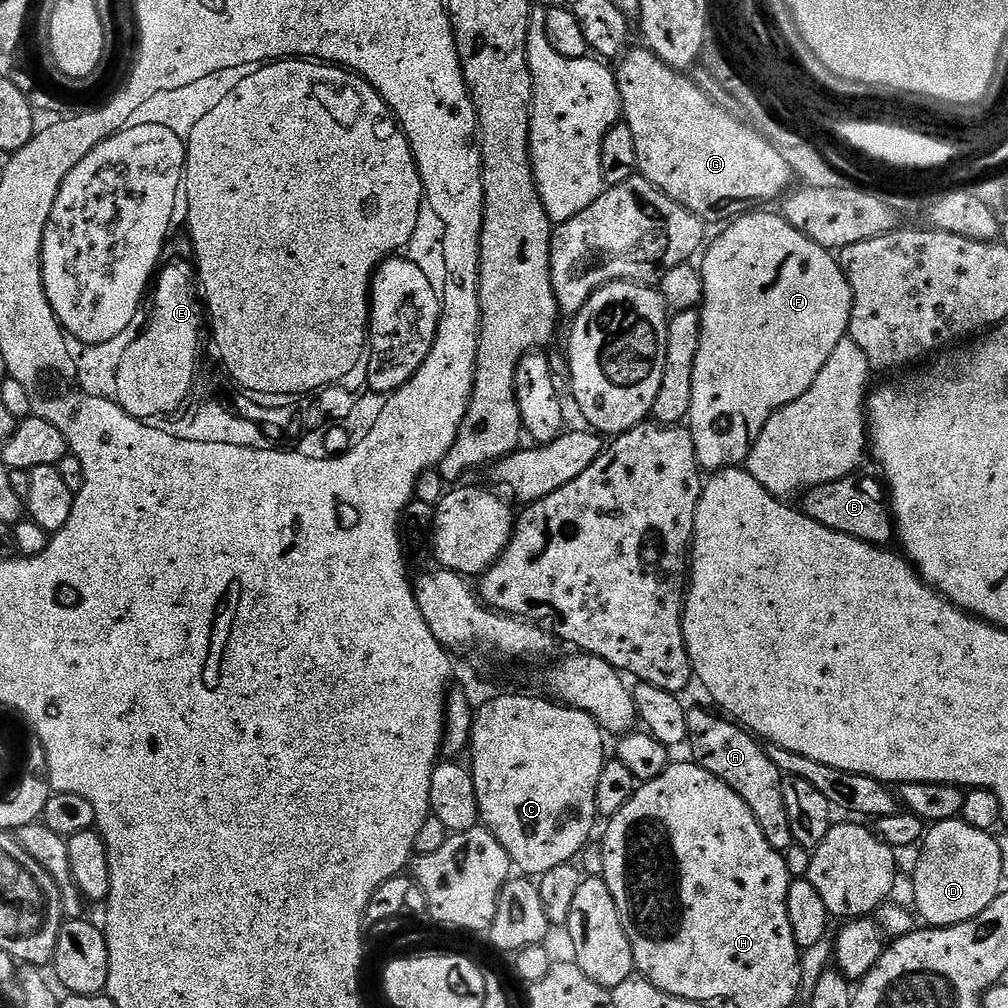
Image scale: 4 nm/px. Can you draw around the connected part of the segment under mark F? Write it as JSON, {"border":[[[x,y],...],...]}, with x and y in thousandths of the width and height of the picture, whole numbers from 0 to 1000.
{"border":[[[766,208],[756,209],[760,210],[742,210],[730,219],[726,218],[719,231],[701,243],[702,251],[701,246],[697,251],[698,262],[693,263],[694,275],[698,278],[698,297],[692,307],[696,323],[696,343],[692,343],[692,351],[688,355],[688,395],[685,395],[685,411],[681,421],[688,435],[690,457],[702,470],[737,461],[742,455],[747,438],[752,431],[756,431],[756,423],[764,419],[764,415],[773,405],[784,403],[784,399],[796,395],[796,391],[800,391],[800,387],[808,383],[808,375],[815,371],[815,363],[819,363],[823,351],[827,351],[831,344],[831,339],[841,333],[845,289],[843,280],[833,267],[832,257],[822,247],[812,244],[812,240],[808,240],[800,232],[788,228],[788,224],[784,224],[784,220],[777,213],[770,211],[769,214]]]}

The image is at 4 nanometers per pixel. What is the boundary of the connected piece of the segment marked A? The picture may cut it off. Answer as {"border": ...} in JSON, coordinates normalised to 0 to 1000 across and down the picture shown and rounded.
{"border":[[[683,702],[683,738],[687,742],[686,753],[695,758],[708,772],[720,776],[740,800],[744,800],[744,808],[752,815],[756,827],[760,827],[760,835],[768,839],[775,847],[787,837],[784,827],[784,814],[780,809],[780,796],[776,796],[776,776],[778,770],[764,756],[762,743],[745,726],[733,718],[709,705],[701,706],[698,702]]]}

